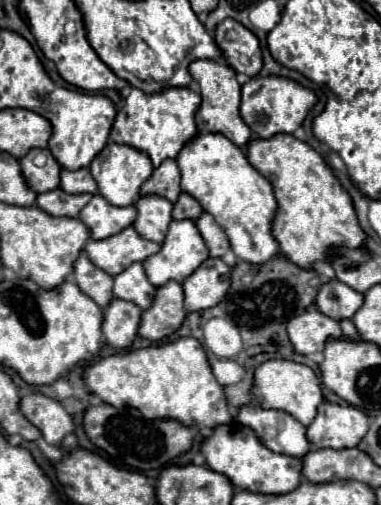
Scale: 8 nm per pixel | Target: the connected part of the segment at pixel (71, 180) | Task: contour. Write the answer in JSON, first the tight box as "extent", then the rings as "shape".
{"extent":[61,169,97,193],"shape":[[[61,169],[61,185],[63,191],[67,193],[97,193],[97,183],[91,177],[89,169]]]}

